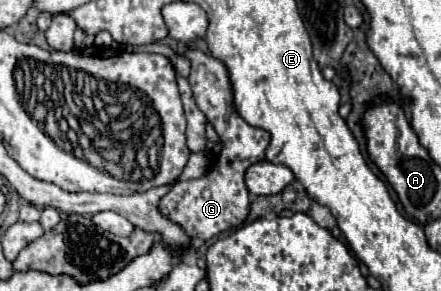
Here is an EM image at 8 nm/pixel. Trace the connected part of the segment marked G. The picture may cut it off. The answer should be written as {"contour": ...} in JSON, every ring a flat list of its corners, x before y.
{"contour":[[198,49,184,51,186,59,192,63,192,73,188,77,194,99,198,109,206,115,206,119,212,123,214,131,218,133,218,139,222,143,220,153,216,155,212,167,198,179,188,179,176,183,158,203,158,211,168,217,172,223,180,225,182,231,188,237,198,239,212,239,222,231,240,227,250,211,250,193,244,183,244,173,250,165,266,159,266,149,270,145,270,133,258,127,248,125,236,111,234,99,232,99,232,85,228,77,226,65]]}

